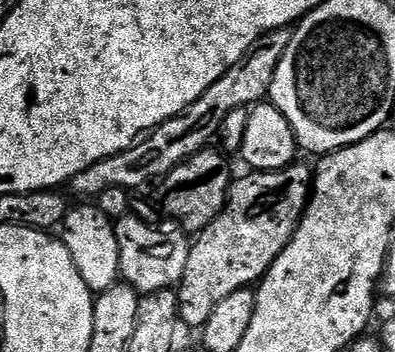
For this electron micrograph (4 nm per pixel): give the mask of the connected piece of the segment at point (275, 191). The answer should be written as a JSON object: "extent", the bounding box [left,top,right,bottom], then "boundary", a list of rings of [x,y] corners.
{"extent":[178,164,313,327],"boundary":[[[300,164],[275,173],[248,171],[245,177],[233,180],[224,210],[191,242],[190,259],[186,259],[186,271],[178,286],[183,324],[203,327],[226,295],[255,286],[274,259],[282,255],[312,196],[313,170]]]}

